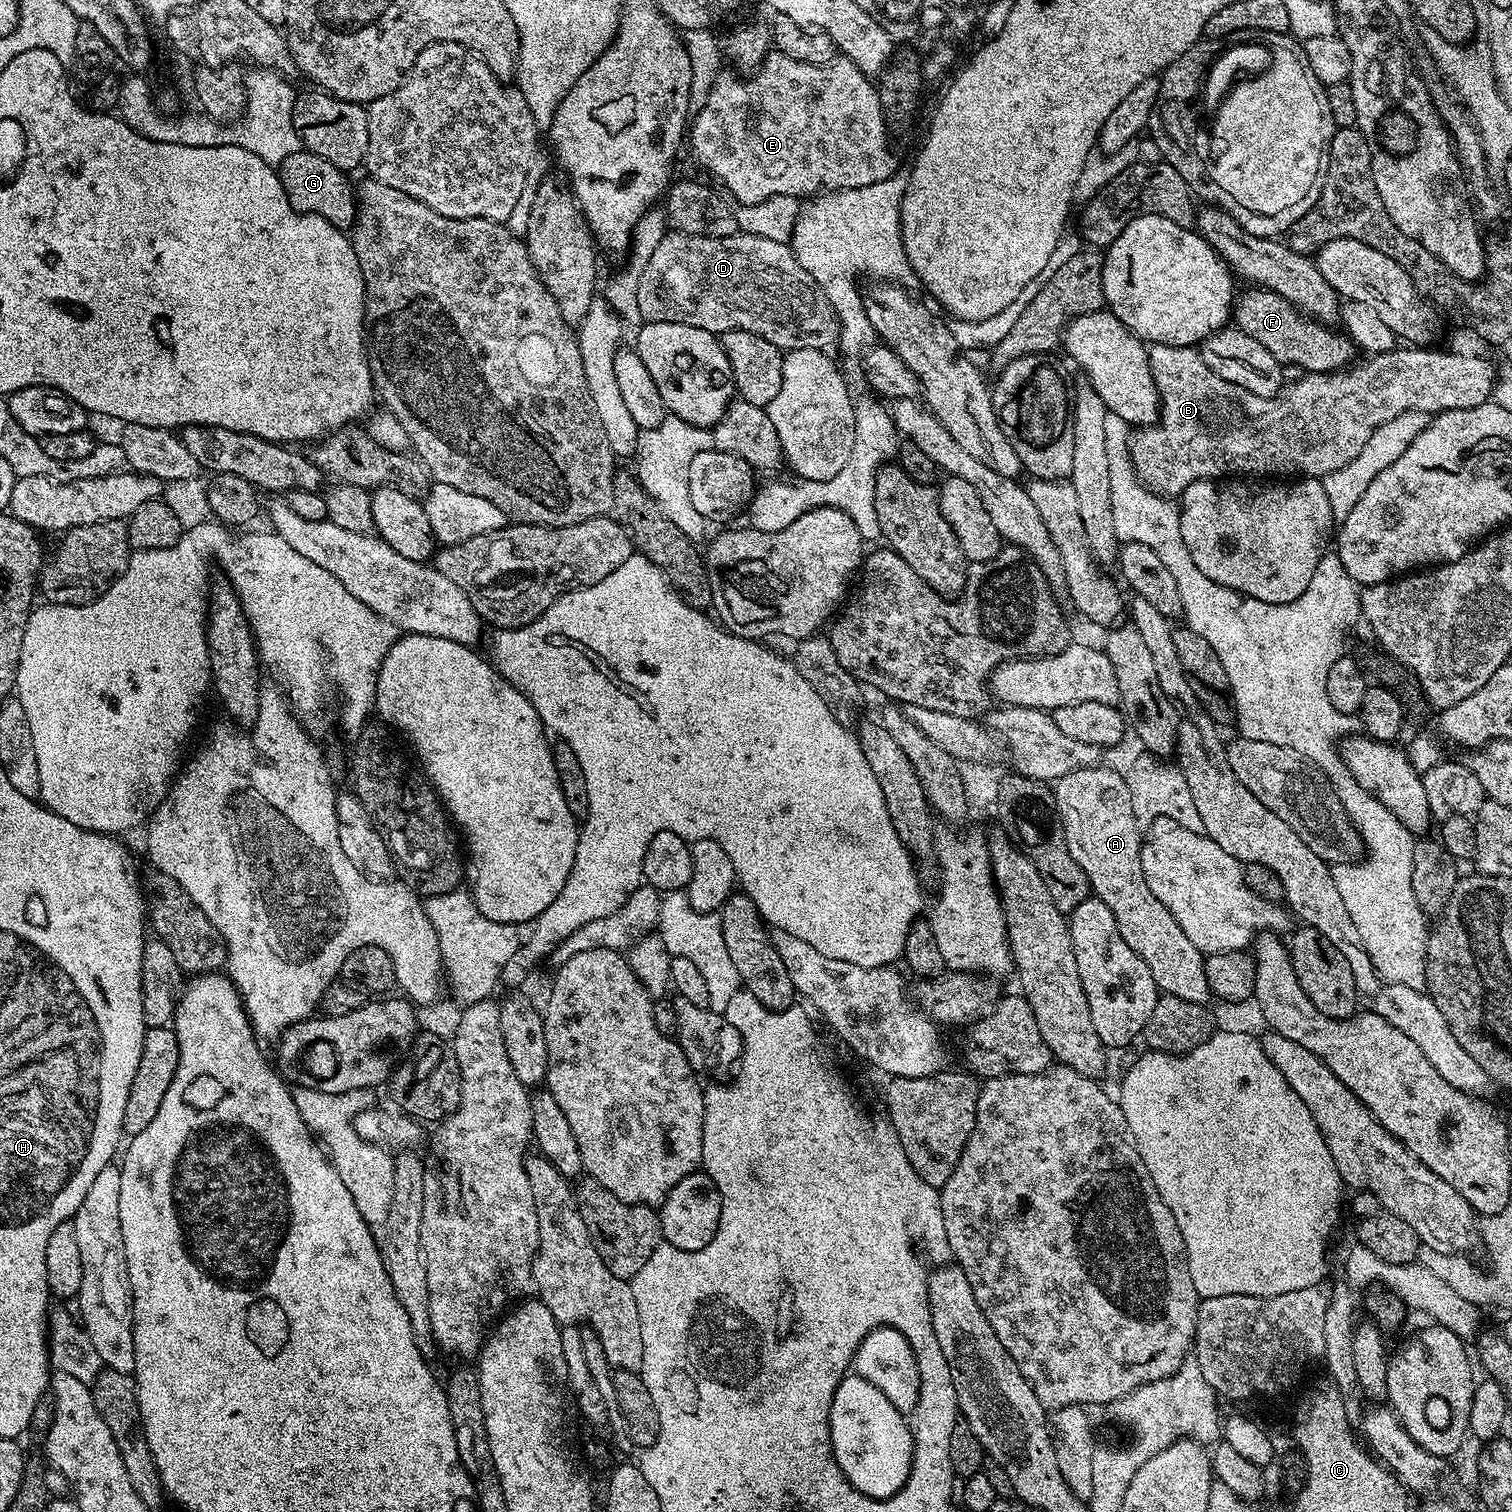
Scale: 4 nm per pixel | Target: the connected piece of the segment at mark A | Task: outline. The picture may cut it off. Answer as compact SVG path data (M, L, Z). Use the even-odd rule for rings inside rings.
M1104 767L1079 768L1055 781L1056 805L1066 834L1066 846L1074 862L1082 866L1092 887L1091 895L1110 906L1110 914L1114 914L1114 922L1118 922L1118 934L1126 938L1126 946L1130 946L1130 950L1134 950L1134 954L1138 954L1138 958L1150 966L1150 974L1154 974L1157 989L1166 996L1186 998L1186 1002L1207 1005L1210 993L1204 969L1205 953L1200 952L1198 946L1190 942L1190 938L1186 938L1182 926L1174 922L1174 914L1170 914L1170 910L1166 910L1166 906L1154 898L1150 886L1146 886L1140 853L1142 824L1134 814L1134 802L1130 798L1128 783L1124 781L1123 771L1115 772L1112 768Z

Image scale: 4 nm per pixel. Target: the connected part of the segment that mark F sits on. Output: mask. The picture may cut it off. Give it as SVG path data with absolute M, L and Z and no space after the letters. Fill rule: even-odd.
M1248 286L1245 289L1234 301L1235 327L1250 334L1254 342L1266 346L1280 365L1297 364L1305 373L1339 372L1357 359L1358 349L1343 331L1332 332L1336 330L1299 312L1282 294L1274 294L1269 288Z

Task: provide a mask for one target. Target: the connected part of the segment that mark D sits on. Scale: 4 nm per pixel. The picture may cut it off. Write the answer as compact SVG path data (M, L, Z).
M675 230L665 234L662 242L658 242L658 247L654 250L654 254L650 254L650 262L646 262L646 266L638 278L638 310L640 311L641 321L649 324L654 322L682 322L686 326L698 326L698 330L706 330L717 334L723 334L730 330L746 330L750 334L758 334L762 338L766 338L766 342L774 342L774 346L778 346L782 350L794 348L818 348L824 350L829 347L827 344L835 345L837 343L838 321L833 315L830 302L823 290L816 285L814 278L810 274L806 274L806 270L802 270L802 266L796 260L796 255L793 254L791 247L787 243L732 243L736 242L725 242L713 236L695 236L694 234L686 234Z

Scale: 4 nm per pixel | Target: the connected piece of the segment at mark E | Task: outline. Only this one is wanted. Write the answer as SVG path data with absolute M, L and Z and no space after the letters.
M772 50L767 53L758 67L745 80L739 80L734 73L728 70L721 71L714 86L710 86L710 94L703 104L695 109L690 120L690 144L692 140L692 156L713 176L720 180L725 188L723 191L737 205L754 204L766 201L774 195L792 195L797 198L811 198L821 190L835 190L837 188L857 188L858 186L874 186L874 182L882 182L898 171L896 156L888 149L888 136L890 129L884 118L884 111L880 105L880 93L877 85L872 84L869 77L852 60L837 58L829 64L811 64L798 62L794 58L786 58L786 54Z

